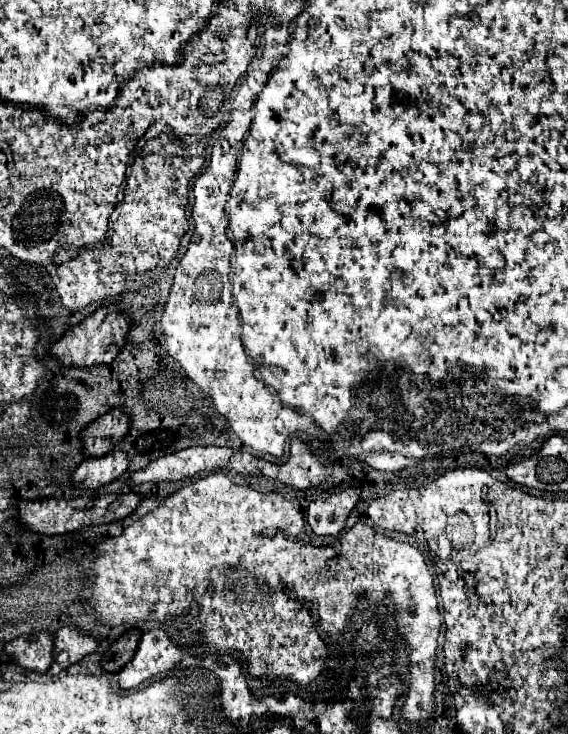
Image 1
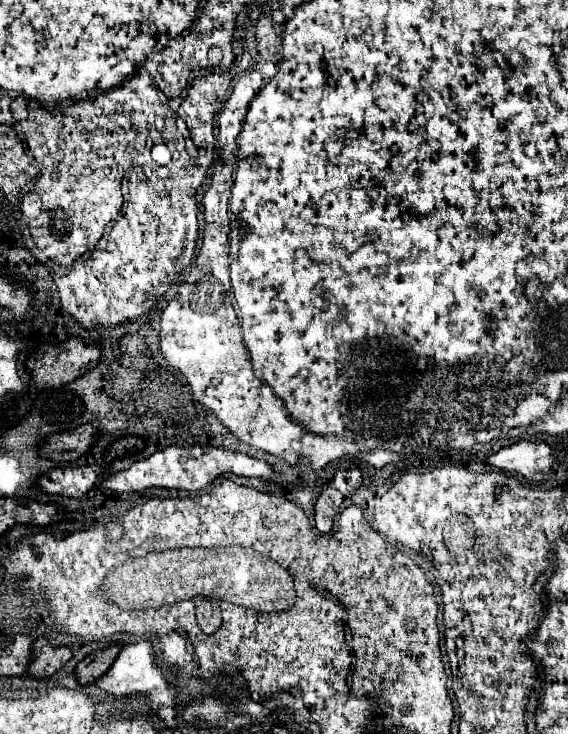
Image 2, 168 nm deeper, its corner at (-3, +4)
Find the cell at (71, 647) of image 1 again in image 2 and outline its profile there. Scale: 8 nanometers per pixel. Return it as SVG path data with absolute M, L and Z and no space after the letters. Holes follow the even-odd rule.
M38 637L32 643L32 659L28 665L28 675L36 679L50 677L66 661L70 661L70 657L72 657L70 647L52 647L46 637Z

